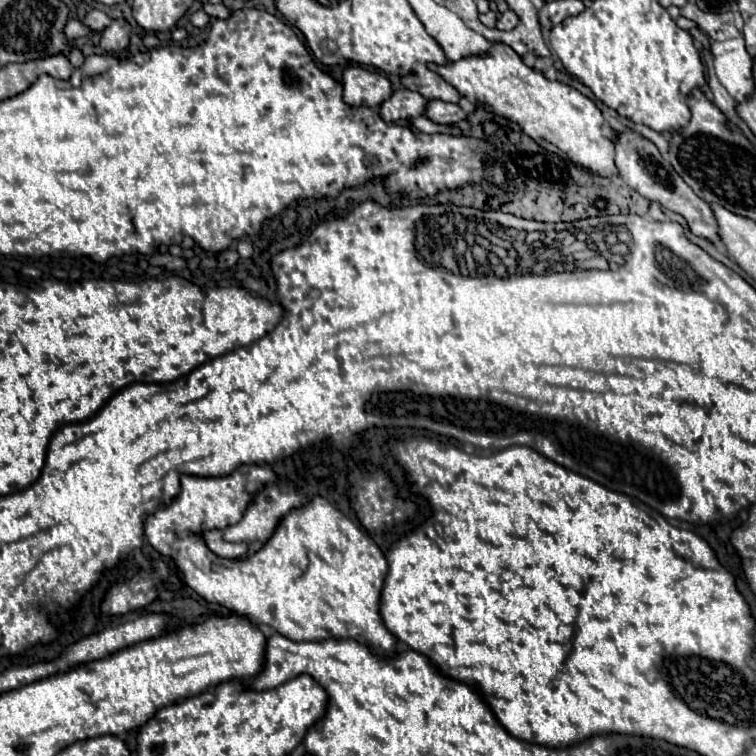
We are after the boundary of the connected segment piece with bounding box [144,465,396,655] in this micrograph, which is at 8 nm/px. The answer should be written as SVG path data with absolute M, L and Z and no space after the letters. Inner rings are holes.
M240 465L230 475L222 477L196 477L182 475L180 495L164 509L150 513L144 521L144 535L148 543L164 557L172 557L176 567L186 579L186 585L192 587L208 603L222 605L234 611L240 617L250 619L254 625L268 625L276 633L292 641L322 641L322 639L354 639L364 643L376 655L388 655L396 649L394 635L384 627L378 601L388 571L388 563L378 545L364 535L348 517L344 517L328 499L314 497L306 507L290 511L278 525L274 537L250 559L230 561L220 559L204 545L200 533L206 529L226 529L236 525L248 503L254 497L254 491L264 483L274 481L276 475L268 467L268 473L260 473L258 465Z

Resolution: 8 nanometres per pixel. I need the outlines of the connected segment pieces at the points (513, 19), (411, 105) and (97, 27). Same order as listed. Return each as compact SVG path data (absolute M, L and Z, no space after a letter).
M512 9L504 11L504 13L498 17L498 21L496 21L496 29L500 29L500 31L510 31L510 29L514 29L516 25L518 25L518 17L516 17L516 13L514 13Z
M398 89L392 93L392 97L388 97L388 101L380 103L380 117L386 123L420 117L424 113L424 105L426 105L426 99L420 93Z
M90 11L82 21L84 21L84 25L88 25L92 31L98 31L98 33L100 33L100 31L104 31L104 29L110 25L112 19L110 19L106 13L102 13L102 11Z

